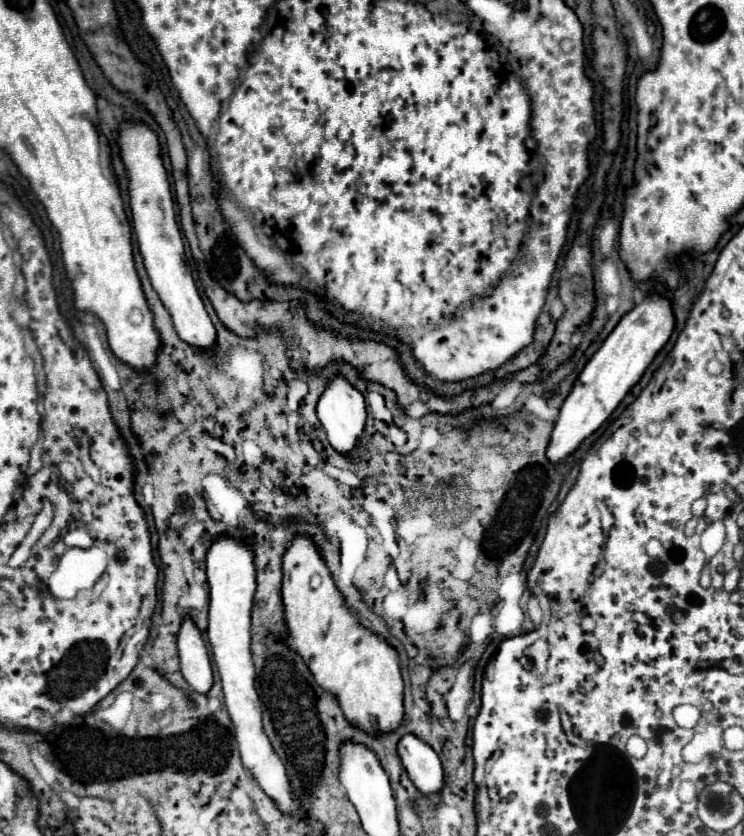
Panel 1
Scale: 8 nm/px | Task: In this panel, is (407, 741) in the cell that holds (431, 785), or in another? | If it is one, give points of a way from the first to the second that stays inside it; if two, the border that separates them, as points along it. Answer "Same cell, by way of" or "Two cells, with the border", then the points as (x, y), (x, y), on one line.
Same cell, by way of (415, 759)

